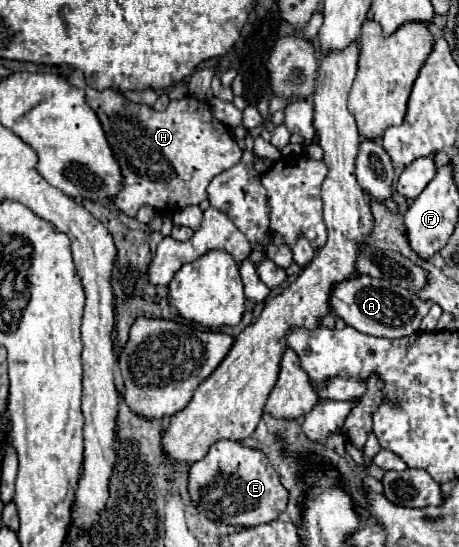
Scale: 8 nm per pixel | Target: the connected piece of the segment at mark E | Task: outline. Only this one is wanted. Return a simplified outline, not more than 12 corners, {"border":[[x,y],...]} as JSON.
{"border":[[211,444],[189,468],[213,522],[277,520],[289,492],[261,450]]}

